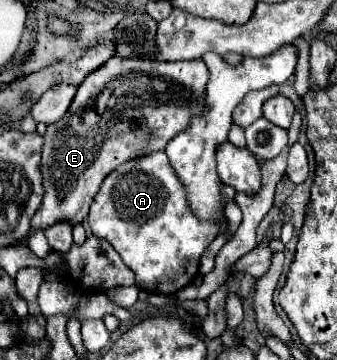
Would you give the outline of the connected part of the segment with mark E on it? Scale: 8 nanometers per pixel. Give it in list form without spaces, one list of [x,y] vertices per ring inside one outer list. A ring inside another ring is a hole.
[[[111,57],[105,65],[95,69],[85,77],[79,85],[77,95],[67,109],[67,113],[47,127],[45,143],[43,143],[43,185],[45,197],[41,209],[31,219],[31,231],[45,231],[55,223],[83,223],[89,207],[93,203],[95,193],[99,191],[103,179],[117,169],[121,163],[135,159],[139,155],[147,155],[153,151],[165,149],[169,139],[173,139],[179,131],[183,131],[191,117],[199,115],[205,105],[205,85],[209,79],[209,71],[201,59],[195,61],[173,61],[173,63],[159,63],[147,59],[121,59]],[[131,119],[141,125],[141,129],[129,131]]]

